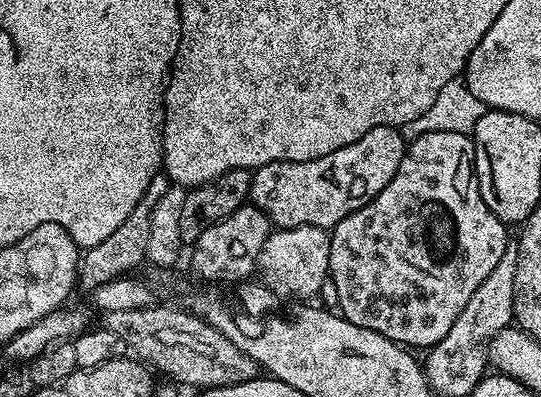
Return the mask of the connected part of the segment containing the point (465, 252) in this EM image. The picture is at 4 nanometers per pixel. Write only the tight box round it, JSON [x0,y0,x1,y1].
[329,132,509,350]

